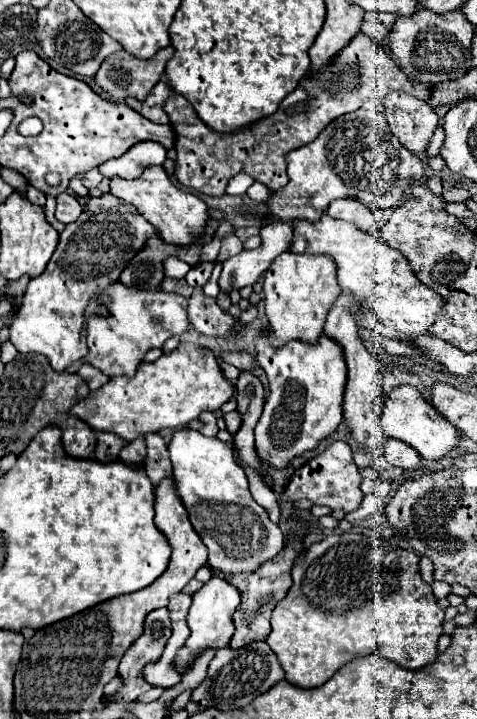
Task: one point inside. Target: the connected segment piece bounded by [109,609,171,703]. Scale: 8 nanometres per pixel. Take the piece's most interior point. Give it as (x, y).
(149, 647)

